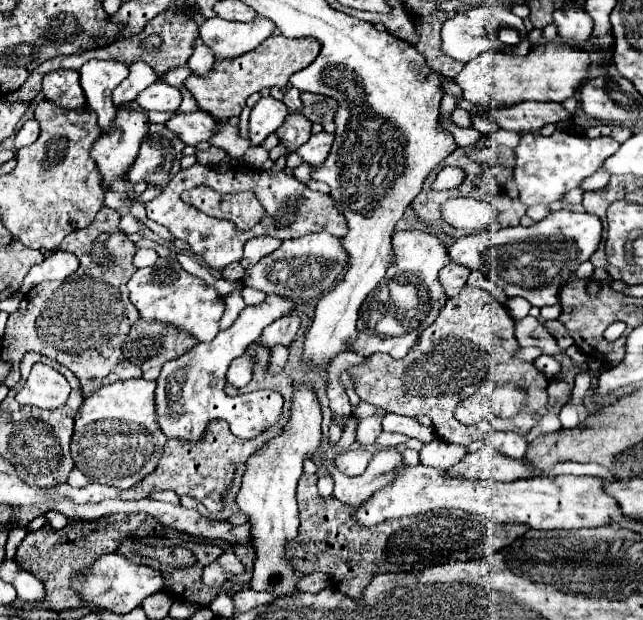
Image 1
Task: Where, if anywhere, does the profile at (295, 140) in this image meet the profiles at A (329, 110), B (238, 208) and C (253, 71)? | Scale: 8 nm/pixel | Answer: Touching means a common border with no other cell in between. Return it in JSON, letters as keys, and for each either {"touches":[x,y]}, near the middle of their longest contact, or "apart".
{"A":{"touches":[306,117]},"B":"apart","C":"apart"}

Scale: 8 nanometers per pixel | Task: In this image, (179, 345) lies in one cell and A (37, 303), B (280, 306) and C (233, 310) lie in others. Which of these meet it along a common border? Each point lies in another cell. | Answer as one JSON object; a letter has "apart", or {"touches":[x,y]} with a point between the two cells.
{"A":{"touches":[124,354]},"B":{"touches":[175,358]},"C":"apart"}

